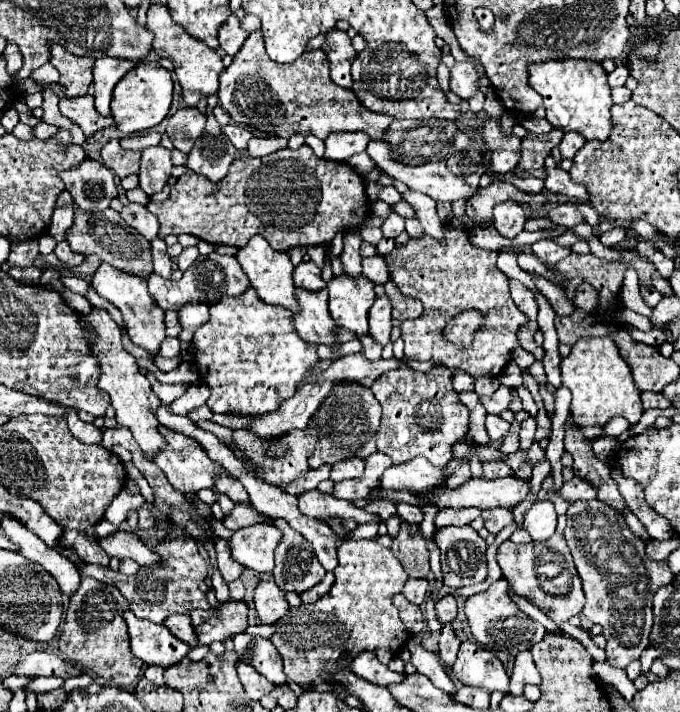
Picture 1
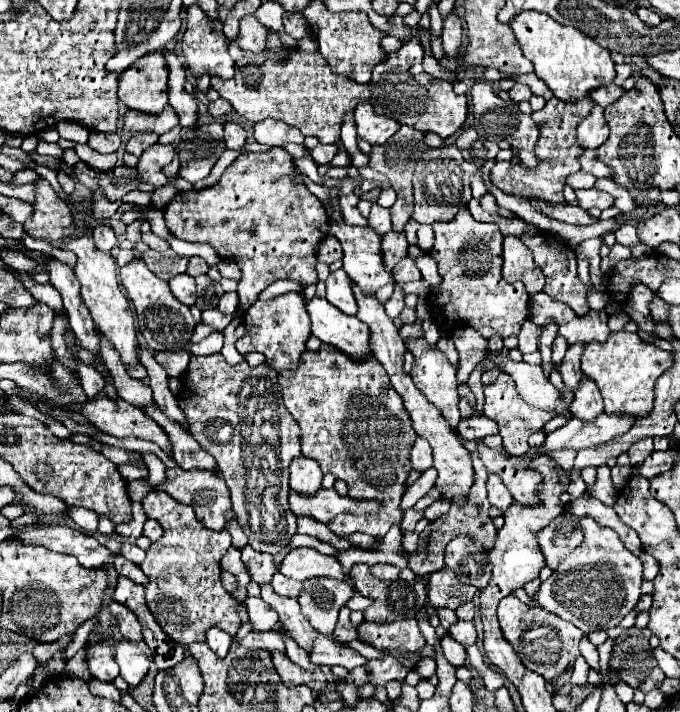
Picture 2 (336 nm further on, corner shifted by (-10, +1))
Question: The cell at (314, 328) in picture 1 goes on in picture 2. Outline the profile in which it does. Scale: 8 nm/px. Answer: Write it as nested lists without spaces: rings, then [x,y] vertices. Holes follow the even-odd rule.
[[[321,345],[317,351],[303,351],[299,367],[295,371],[281,371],[279,385],[283,391],[285,407],[291,417],[301,427],[301,451],[305,457],[313,457],[323,473],[331,473],[337,479],[347,481],[351,499],[375,499],[383,503],[383,511],[375,515],[337,515],[327,523],[329,531],[337,537],[347,537],[351,533],[367,533],[371,537],[383,537],[393,525],[399,525],[403,511],[399,509],[401,497],[407,489],[405,481],[411,471],[409,451],[417,439],[411,419],[399,399],[397,391],[391,387],[387,373],[377,359],[367,357],[361,361],[351,361],[347,355],[331,345]]]

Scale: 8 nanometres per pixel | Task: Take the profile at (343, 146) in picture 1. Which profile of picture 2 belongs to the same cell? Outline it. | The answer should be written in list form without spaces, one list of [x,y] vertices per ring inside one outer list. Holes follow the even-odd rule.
[[[359,103],[355,107],[355,121],[357,121],[357,135],[371,145],[381,145],[389,137],[393,137],[399,131],[399,123],[395,119],[375,113],[371,103]]]

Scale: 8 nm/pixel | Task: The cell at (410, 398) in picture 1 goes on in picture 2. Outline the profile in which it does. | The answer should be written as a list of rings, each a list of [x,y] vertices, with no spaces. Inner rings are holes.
[[[423,337],[421,339],[407,339],[405,341],[407,351],[413,353],[415,357],[415,367],[411,371],[411,379],[415,383],[415,387],[433,403],[439,407],[443,417],[449,422],[452,429],[456,429],[459,421],[461,421],[460,411],[457,411],[457,403],[459,403],[459,393],[457,393],[457,381],[455,381],[455,373],[457,369],[447,361],[445,353],[431,347]]]

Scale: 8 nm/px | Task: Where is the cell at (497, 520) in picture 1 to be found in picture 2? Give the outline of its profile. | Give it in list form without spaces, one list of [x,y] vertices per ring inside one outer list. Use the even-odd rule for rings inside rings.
[[[497,475],[487,477],[487,493],[489,493],[489,503],[493,507],[499,507],[501,511],[505,511],[513,501],[511,493],[507,491],[507,487],[503,487],[503,481]]]

